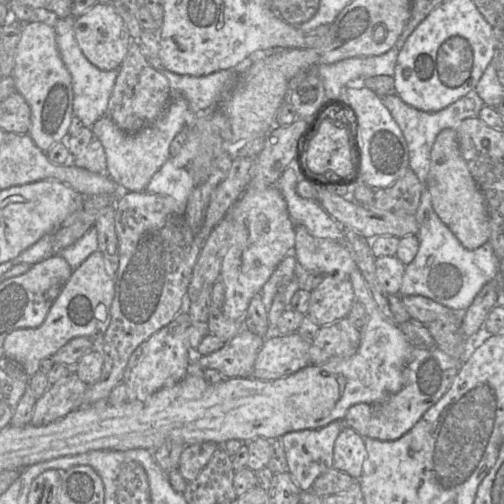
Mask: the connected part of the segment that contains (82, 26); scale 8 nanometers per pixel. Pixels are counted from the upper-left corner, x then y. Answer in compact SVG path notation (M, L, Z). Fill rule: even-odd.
M96 3L83 15L74 18L73 30L78 45L95 67L102 71L118 69L125 59L132 37L111 3Z

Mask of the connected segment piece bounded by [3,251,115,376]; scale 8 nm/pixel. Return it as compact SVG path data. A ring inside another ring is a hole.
M95 251L73 270L39 327L16 329L6 336L4 357L19 363L29 376L34 375L43 359L52 356L70 340L81 336L95 339L104 334L111 319L110 308L114 294L115 279L106 271L102 252Z

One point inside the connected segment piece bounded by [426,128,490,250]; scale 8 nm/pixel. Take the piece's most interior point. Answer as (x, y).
(457, 200)

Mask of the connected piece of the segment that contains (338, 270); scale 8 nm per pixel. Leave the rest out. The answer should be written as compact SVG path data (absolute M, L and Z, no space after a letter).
M295 224L295 245L293 250L298 266L306 272L318 271L349 278L350 273L357 268L353 254L346 244L329 238L314 237L302 225Z

